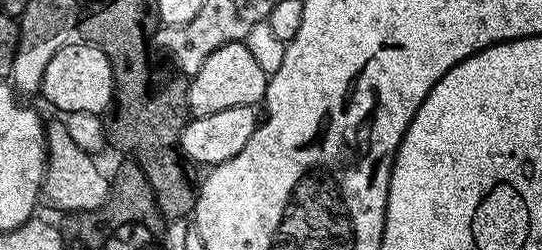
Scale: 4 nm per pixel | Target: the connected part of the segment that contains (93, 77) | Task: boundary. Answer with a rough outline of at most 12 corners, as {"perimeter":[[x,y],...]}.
{"perimeter":[[70,43],[43,71],[62,114],[104,114],[113,72],[97,45]]}

